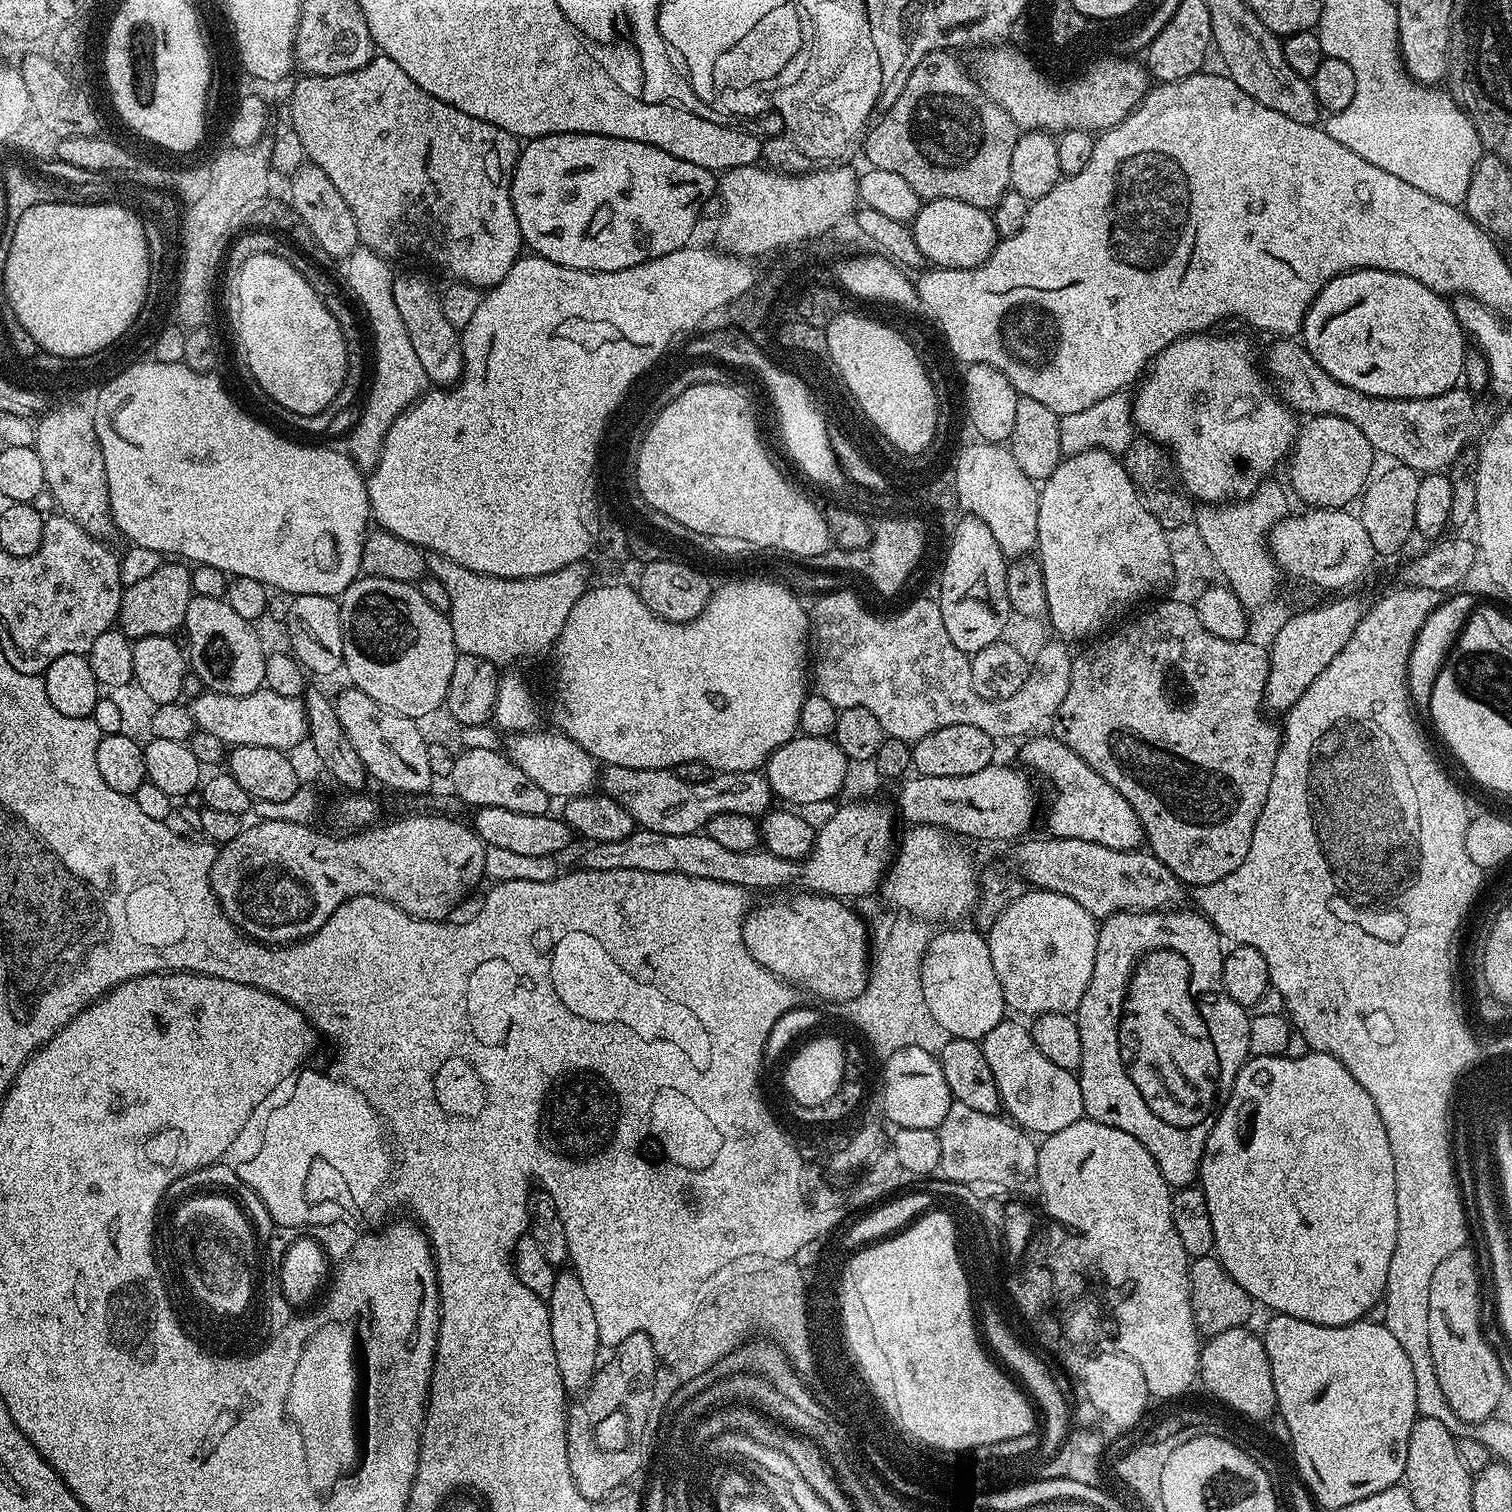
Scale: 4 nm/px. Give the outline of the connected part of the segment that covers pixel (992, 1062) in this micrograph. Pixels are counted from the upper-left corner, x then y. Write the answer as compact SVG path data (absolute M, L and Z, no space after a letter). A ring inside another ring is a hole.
M1019 1019L1016 1020L1001 1020L982 1041L984 1057L996 1083L1003 1111L1032 1134L1066 1130L1066 1126L1074 1126L1074 1122L1085 1119L1077 1073L1058 1066L1058 1062L1050 1062L1050 1058L1034 1046L1031 1031L1025 1025L1023 1028Z

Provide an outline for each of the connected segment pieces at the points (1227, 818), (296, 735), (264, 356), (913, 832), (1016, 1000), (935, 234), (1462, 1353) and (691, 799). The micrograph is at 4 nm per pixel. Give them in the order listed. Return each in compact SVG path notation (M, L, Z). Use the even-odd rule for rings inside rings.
M1164 600L1164 601L1162 601L1162 602L1161 602L1161 604L1160 604L1160 605L1158 605L1158 606L1157 606L1157 608L1152 608L1152 609L1150 609L1150 610L1149 610L1149 612L1144 612L1144 613L1142 613L1142 614L1141 614L1141 616L1140 616L1140 617L1138 617L1138 618L1137 618L1137 620L1132 620L1132 621L1130 621L1130 622L1129 622L1129 624L1124 624L1124 625L1122 625L1122 626L1121 626L1121 628L1120 628L1120 629L1118 629L1118 630L1117 630L1117 632L1112 632L1112 633L1111 633L1111 632L1112 632L1112 631L1109 631L1109 632L1108 632L1108 633L1107 633L1107 635L1105 635L1105 636L1104 636L1104 637L1103 637L1103 638L1100 638L1100 639L1104 639L1104 638L1105 638L1105 640L1100 640L1100 639L1097 639L1097 640L1096 640L1096 641L1095 641L1095 642L1092 642L1092 643L1096 643L1096 642L1097 642L1097 644L1092 644L1092 643L1089 643L1089 644L1088 644L1088 645L1087 645L1087 647L1088 647L1088 646L1089 646L1089 648L1088 648L1088 649L1086 649L1086 650L1085 650L1085 652L1080 652L1080 653L1079 653L1079 652L1078 652L1078 651L1077 651L1077 652L1076 652L1076 653L1075 653L1075 656L1074 656L1074 659L1073 659L1073 662L1072 662L1072 673L1071 673L1071 674L1070 674L1070 690L1066 690L1066 698L1062 698L1062 706L1058 706L1058 710L1057 710L1057 711L1056 711L1056 715L1055 715L1055 717L1054 717L1054 725L1055 725L1055 724L1056 724L1056 729L1054 729L1054 735L1055 735L1055 737L1056 737L1056 739L1058 739L1058 740L1060 740L1060 741L1062 741L1062 742L1063 742L1063 743L1064 743L1064 744L1065 744L1065 745L1066 745L1066 746L1070 746L1070 750L1074 750L1074 754L1078 754L1078 758L1082 758L1082 762L1086 762L1086 766L1090 766L1090 770L1094 770L1094 771L1095 771L1095 772L1097 772L1097 773L1098 773L1098 774L1102 774L1102 778L1106 778L1106 782L1110 782L1110 786L1114 786L1114 790L1118 790L1118 794L1122 794L1122 798L1126 798L1126 802L1130 802L1130 806L1134 806L1134 814L1138 814L1138 822L1142 822L1142 830L1143 830L1143 831L1144 831L1144 838L1145 838L1145 841L1146 841L1146 844L1147 844L1147 847L1148 847L1148 848L1149 848L1149 849L1150 849L1150 851L1151 851L1151 853L1152 853L1152 855L1153 855L1153 856L1156 856L1156 857L1158 857L1158 858L1159 858L1159 859L1160 859L1160 861L1161 861L1161 862L1163 862L1163 863L1164 863L1164 864L1165 864L1165 865L1166 865L1166 867L1168 867L1168 868L1169 868L1169 870L1170 870L1170 871L1171 871L1171 872L1172 872L1172 873L1174 873L1174 874L1175 874L1175 876L1177 876L1177 878L1178 878L1178 879L1179 879L1179 880L1180 880L1180 883L1181 883L1181 884L1183 884L1183 885L1185 885L1185 886L1199 886L1199 885L1202 885L1202 884L1213 884L1213 883L1214 883L1214 882L1218 882L1218 881L1219 881L1219 880L1221 880L1221 879L1222 879L1222 878L1226 878L1226 874L1230 874L1230 873L1231 873L1231 872L1233 872L1233 871L1234 871L1234 870L1238 870L1238 866L1242 866L1242 862L1243 862L1243 861L1244 861L1244 859L1245 859L1245 858L1246 858L1246 854L1247 854L1247 853L1248 853L1248 851L1249 851L1249 850L1250 850L1250 842L1251 842L1251 841L1252 841L1252 839L1253 839L1253 838L1254 838L1254 827L1255 827L1255 826L1258 826L1258 818L1259 818L1259 817L1260 817L1260 815L1261 815L1261 814L1262 814L1262 806L1266 806L1266 795L1268 795L1268 794L1270 794L1270 778L1271 778L1271 777L1272 777L1272 775L1273 775L1273 774L1274 774L1274 762L1275 762L1275 761L1276 761L1276 759L1277 759L1277 758L1278 758L1278 750L1279 750L1279 749L1280 749L1280 742L1281 742L1281 739L1282 739L1282 732L1281 732L1281 729L1280 729L1280 728L1279 728L1279 727L1277 727L1277 725L1276 725L1276 728L1275 728L1275 726L1274 726L1274 725L1272 725L1272 724L1271 724L1271 722L1270 722L1270 721L1268 721L1268 720L1267 720L1267 718L1268 718L1268 719L1269 719L1269 717L1268 717L1268 716L1267 716L1267 715L1265 715L1265 713L1264 713L1264 712L1263 712L1263 711L1262 711L1262 709L1263 709L1263 708L1264 708L1264 691L1265 691L1265 690L1266 690L1266 678L1267 678L1267 677L1268 677L1268 654L1269 654L1269 649L1268 649L1268 648L1267 648L1267 647L1265 647L1265 645L1264 645L1264 648L1263 648L1263 646L1262 646L1262 645L1260 645L1260 644L1255 644L1255 642L1254 642L1254 641L1252 641L1252 638L1245 638L1245 639L1243 639L1243 640L1227 640L1227 639L1226 639L1226 638L1218 638L1218 637L1217 637L1217 636L1215 636L1215 635L1214 635L1214 634L1210 634L1210 630L1206 630L1206 626L1202 626L1202 622L1201 622L1201 621L1200 621L1200 619L1199 619L1199 618L1198 618L1198 614L1197 614L1197 613L1196 613L1196 610L1195 610L1195 607L1193 607L1193 605L1192 605L1192 604L1191 604L1191 603L1189 603L1189 601L1188 601L1188 604L1187 604L1187 602L1186 602L1186 601L1184 601L1184 600ZM1116 724L1132 724L1132 728L1140 728L1140 732L1144 732L1144 736L1148 736L1148 740L1160 740L1160 744L1168 744L1168 748L1176 748L1176 752L1184 752L1184 756L1186 756L1186 758L1184 758L1184 760L1182 760L1182 758L1178 758L1178 762L1176 762L1176 760L1172 760L1172 766L1170 766L1170 768L1150 768L1150 766L1148 766L1148 768L1116 768L1116 764L1112 764L1112 756L1108 756L1108 728L1116 728Z
M268 687L241 696L205 690L200 696L191 697L190 707L197 729L222 738L225 746L270 746L289 750L308 736L303 699L283 697Z
M254 254L250 258L246 258L239 264L236 276L236 332L240 335L240 348L244 351L244 360L248 363L248 368L252 371L252 376L256 379L256 384L273 400L276 404L281 404L288 411L288 414L298 416L313 416L321 412L326 406L330 406L330 402L334 402L334 398L339 394L340 387L344 384L344 377L348 375L348 365L350 357L348 357L349 341L344 339L342 330L338 326L338 322L334 318L334 314L330 314L330 310L324 305L324 296L316 293L316 284L313 281L302 278L300 269L290 266L290 262L283 256L275 256L274 254Z
M918 824L907 829L909 832L904 837L899 837L898 847L895 849L891 865L884 877L882 885L882 896L887 899L901 913L909 917L925 922L934 920L952 920L948 922L960 922L964 915L966 917L976 907L980 897L980 885L978 883L978 868L972 865L968 852L963 848L961 841L953 833L935 828L929 824Z
M1039 890L1017 897L986 932L1005 1005L1027 1018L1075 1013L1094 974L1097 931L1097 917L1082 910L1074 898Z
M929 200L921 203L920 212L910 225L914 242L929 265L937 268L976 268L995 250L998 233L993 220L993 213L987 208L969 206L967 202L957 200Z
M1465 1246L1454 1250L1450 1258L1442 1258L1438 1262L1438 1270L1430 1278L1430 1304L1428 1305L1428 1321L1430 1322L1430 1346L1426 1356L1432 1359L1432 1372L1436 1387L1444 1395L1444 1402L1451 1410L1453 1417L1458 1421L1465 1420L1469 1426L1482 1423L1498 1406L1502 1398L1506 1381L1504 1371L1494 1354L1494 1350L1484 1337L1479 1324L1480 1310L1480 1284L1479 1270L1477 1268L1476 1253L1471 1247Z
M607 765L600 776L600 786L605 795L614 798L644 829L664 834L694 834L707 827L709 819L718 814L746 814L753 818L764 815L774 802L772 787L761 771L734 771L713 774L706 782L687 782L678 778L673 769L651 768L638 770L636 767Z

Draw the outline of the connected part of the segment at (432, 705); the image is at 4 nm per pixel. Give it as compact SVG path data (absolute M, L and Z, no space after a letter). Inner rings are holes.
M361 575L342 593L338 600L342 618L343 671L348 671L351 687L370 694L391 712L408 716L414 721L432 710L445 707L450 686L450 673L458 655L454 642L454 630L445 613L434 610L426 598L422 598L416 584L394 582L390 578L374 578Z

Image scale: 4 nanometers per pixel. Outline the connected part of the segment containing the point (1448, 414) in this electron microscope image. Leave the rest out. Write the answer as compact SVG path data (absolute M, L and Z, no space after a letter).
M1280 338L1268 348L1268 357L1262 363L1263 371L1270 381L1273 389L1278 393L1281 400L1297 414L1305 417L1315 418L1318 416L1338 416L1346 418L1346 422L1354 422L1362 434L1366 434L1366 442L1370 442L1373 453L1389 456L1389 461L1404 464L1422 474L1429 472L1443 471L1454 463L1459 456L1467 449L1470 442L1475 438L1479 439L1485 431L1490 415L1484 405L1480 404L1477 398L1469 389L1455 388L1442 395L1429 396L1426 399L1394 399L1378 398L1367 396L1350 386L1342 386L1318 362L1309 354L1303 343L1292 338Z

